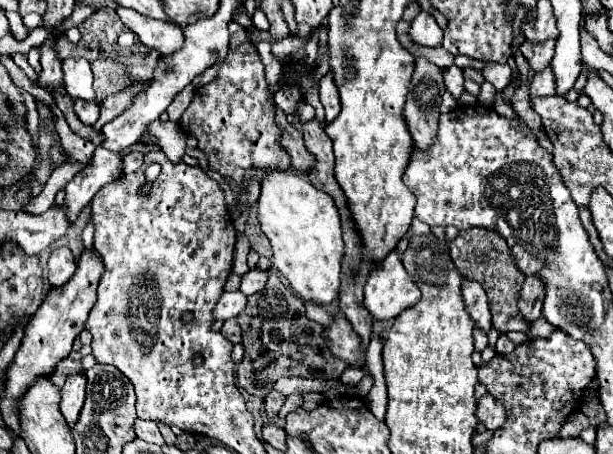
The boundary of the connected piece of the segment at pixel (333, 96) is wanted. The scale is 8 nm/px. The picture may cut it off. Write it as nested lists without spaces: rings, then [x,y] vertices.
[[[326,73],[320,81],[320,103],[324,105],[326,111],[326,123],[330,123],[340,113],[340,97],[332,73]]]

